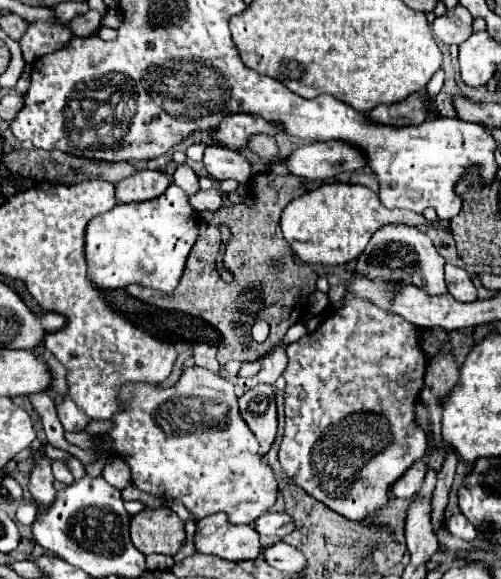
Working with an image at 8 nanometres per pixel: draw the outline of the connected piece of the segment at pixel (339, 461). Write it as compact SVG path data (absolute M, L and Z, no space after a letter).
M347 300L347 304L325 318L319 328L307 336L303 336L297 342L287 344L287 368L283 370L283 378L287 380L285 386L285 434L279 448L279 462L283 472L309 496L331 508L333 512L345 516L347 520L361 522L373 514L377 514L381 508L389 504L389 490L391 486L407 472L407 468L425 456L427 450L427 438L425 432L415 422L415 404L419 400L421 388L423 388L423 376L425 376L425 364L427 356L421 352L419 346L419 328L401 320L399 316L393 316L393 312L381 312L381 308L373 308L373 304L365 304L365 300Z

